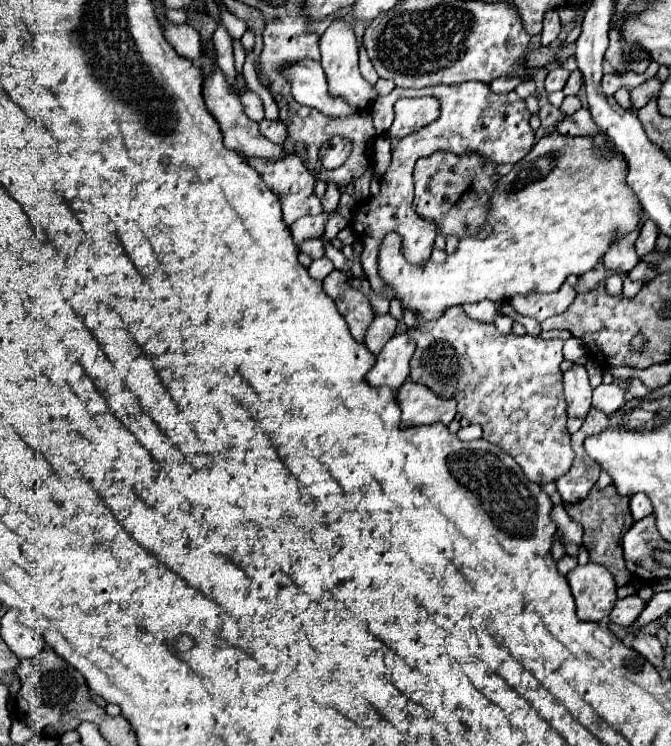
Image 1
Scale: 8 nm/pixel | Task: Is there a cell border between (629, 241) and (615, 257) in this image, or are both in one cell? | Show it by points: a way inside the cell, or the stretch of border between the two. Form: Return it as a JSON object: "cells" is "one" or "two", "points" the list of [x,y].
{"cells":"one","points":[[618,258]]}

